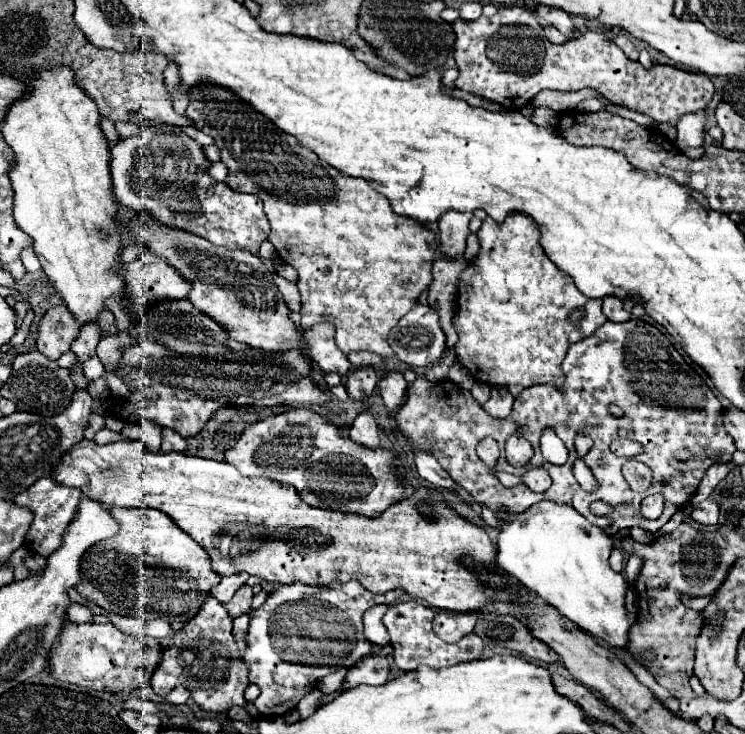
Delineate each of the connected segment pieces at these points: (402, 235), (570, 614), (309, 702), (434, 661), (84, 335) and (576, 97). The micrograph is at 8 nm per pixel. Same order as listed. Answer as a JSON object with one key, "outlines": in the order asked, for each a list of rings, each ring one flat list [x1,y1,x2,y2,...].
{"outlines":[[[213,82,195,84,195,88,189,90,187,116,195,122,197,130,209,134,221,150,221,162,229,170,225,184,235,192,251,192,263,200,271,224,269,242,275,250,303,254,303,266,293,266,299,276,297,286,303,302,301,326,311,328,311,324,331,320,337,330,335,342,345,354,367,350,381,358,393,356,393,350,387,344,387,334,399,318,407,314,411,304,417,304,419,294,431,286,431,264,435,260,437,236,405,216,395,214,389,200,375,192,363,178,343,176,331,168,331,164,321,162,317,154,301,146,297,138,279,130,269,118,259,116,251,104,243,102,223,86]],[[549,500,533,504,529,510,521,512,511,522,501,520,501,514,495,514,495,516,501,522,499,548,497,548,497,560,495,560,497,566,503,572,515,576,527,590,545,598,563,616,567,616,571,622,575,622,583,632,605,640,613,648,627,650,631,622,627,618,625,594,627,594,629,582,623,574,613,572,609,566,609,556,611,556,611,550,615,548,611,536,607,536,603,530,599,530,595,524,591,524,579,512,575,512,575,508,561,506,561,504,549,502]],[[311,690,307,696,303,696,303,700,297,704,301,718,307,718,317,710,317,702,319,702,321,696,323,696,323,692,319,692,319,690]],[[415,600,389,606,387,614,383,616,383,624,385,624,387,632,391,634,395,664,403,672,409,672,411,668,417,668,421,664,441,668,441,666,453,666,453,664,459,664,459,662,471,662,471,660,477,660,481,656,483,640,473,636,473,634,465,636,459,644,445,644,439,636,435,636,435,632,431,628,433,616,435,616,433,608,423,606,421,602,415,602]],[[87,322,79,328,77,338,71,344,71,350,77,354,79,364,83,364,87,358,95,356,95,348,99,344,101,336,99,336,99,326,95,322]],[[585,88,585,90,579,90,579,92,553,92,553,90,541,92,533,100,533,106,547,106,547,108,551,108,555,112,573,110,573,108,577,108,579,102,583,102,587,98,597,98,601,104,609,104,599,92,595,92,593,88]]]}

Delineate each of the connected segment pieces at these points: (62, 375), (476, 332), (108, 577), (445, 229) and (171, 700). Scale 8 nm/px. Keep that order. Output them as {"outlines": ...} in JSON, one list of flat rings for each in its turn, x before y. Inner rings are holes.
{"outlines":[[[33,350,27,354,15,356,11,364,11,376,1,388,1,396,7,400,13,400,18,411,43,414,43,416,55,416,61,414,67,404,71,402,71,396,75,392,75,384,69,376,67,368,61,368,55,360,49,360,41,352]],[[509,214,503,224,495,224,491,218,485,218,477,238,481,244,479,254,461,272,457,286,457,314,453,316,453,326,459,334,459,342,455,344,457,360,473,374,473,378,477,378,477,382,505,386,513,396,535,384,555,384,561,388,565,380,561,360,565,358,569,344,587,338,607,322,601,312,601,300,583,296,575,288,573,280,551,264,539,246,537,224,529,216]],[[111,508,111,516,119,522,119,532,105,540,105,544,93,544,83,554,77,592,107,612,141,620,161,618,173,628,181,628,181,624,199,612,209,588,221,580,211,568,207,552,195,544,191,536,175,528,175,522,163,516,163,512,147,508]],[[445,212,439,220,439,244,443,256,459,258,465,252,465,240,469,236,469,212]],[[177,686,175,690,171,690,167,696,163,696,163,702,165,704,173,704,173,706,181,706,181,704,185,704,189,700,189,692,187,692,187,688,183,688,183,686]]]}

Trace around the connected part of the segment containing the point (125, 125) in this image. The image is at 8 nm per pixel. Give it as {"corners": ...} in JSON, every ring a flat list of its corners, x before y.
{"corners":[[117,122,115,128,117,128,117,134,121,138,133,138,137,134,143,134,143,126,133,124,133,122]]}

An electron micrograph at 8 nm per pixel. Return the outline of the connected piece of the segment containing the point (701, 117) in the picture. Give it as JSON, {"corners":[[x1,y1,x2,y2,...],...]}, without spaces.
{"corners":[[707,110,683,116,683,118,675,124,675,128,677,128,675,145,677,145,680,150,703,146,703,140,705,140,705,132,703,132,705,122,707,122]]}

